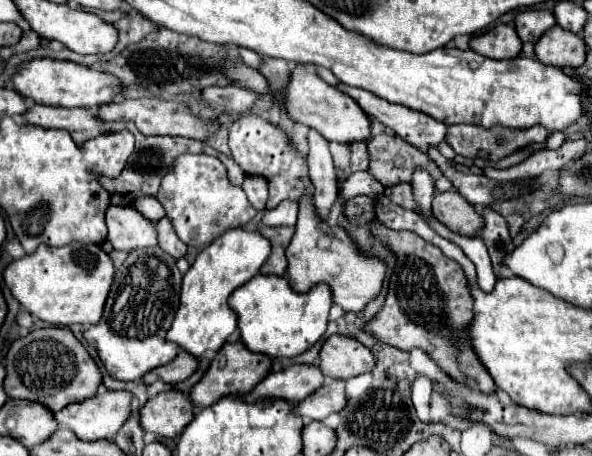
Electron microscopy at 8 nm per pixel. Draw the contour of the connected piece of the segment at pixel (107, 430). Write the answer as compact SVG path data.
M111 390L105 394L97 394L93 398L87 398L83 402L65 406L63 410L59 410L55 414L57 422L69 430L75 432L77 438L81 440L111 440L119 428L123 426L123 422L127 422L127 418L131 416L131 394L127 394L127 390Z

